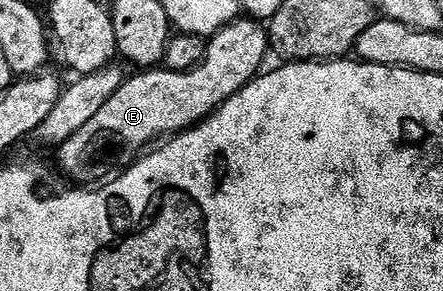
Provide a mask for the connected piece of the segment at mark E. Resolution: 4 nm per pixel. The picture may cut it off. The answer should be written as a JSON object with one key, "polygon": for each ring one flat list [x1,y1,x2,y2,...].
{"polygon":[[240,17,207,40,204,57,194,69,144,69,133,79,132,76,125,78,118,93,114,93,74,137,59,144,61,169,72,178,73,184,103,184,121,169,131,167,145,149,165,137,175,137,195,127,213,115,230,96,251,83,265,66,264,47,265,28,251,18]]}

